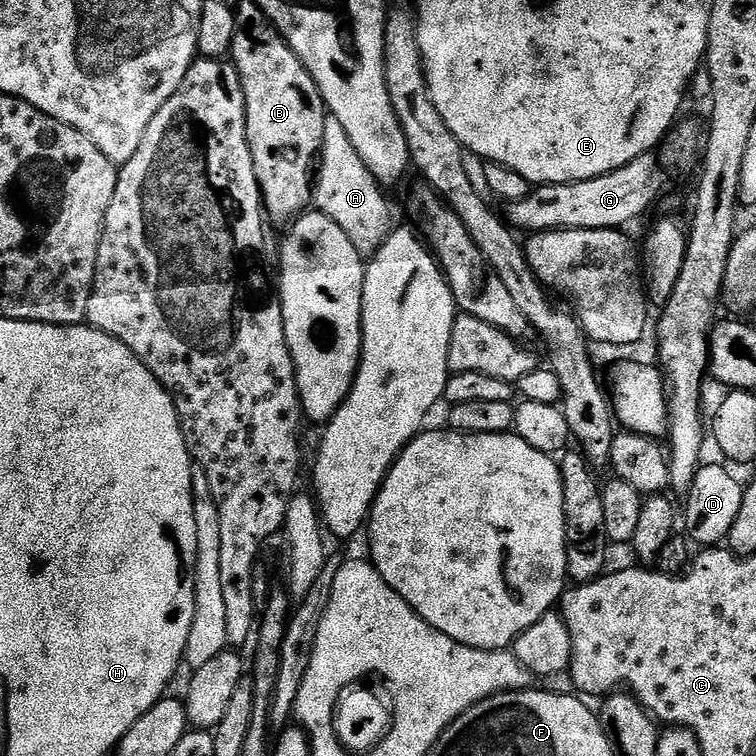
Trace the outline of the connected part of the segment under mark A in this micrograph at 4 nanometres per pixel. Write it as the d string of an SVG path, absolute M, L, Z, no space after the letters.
M325 119L324 147L318 157L318 175L314 180L314 204L325 216L329 216L334 222L338 222L338 226L342 226L346 238L350 238L350 242L354 242L356 249L365 258L377 255L380 249L384 247L384 241L390 235L390 227L388 228L388 200L384 197L384 192L385 189L370 174L370 170L354 150L346 130L342 130L342 126L337 120Z

